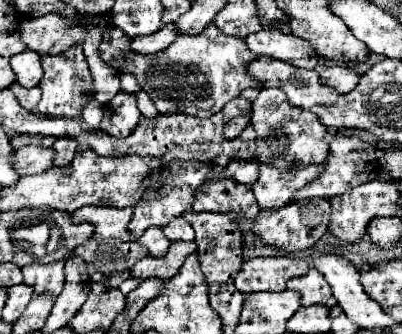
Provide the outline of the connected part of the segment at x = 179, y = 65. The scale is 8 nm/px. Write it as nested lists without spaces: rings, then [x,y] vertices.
[[[207,25],[201,37],[177,37],[173,45],[157,55],[139,55],[129,49],[129,35],[121,29],[109,29],[99,45],[99,55],[117,73],[133,73],[141,89],[153,99],[161,115],[185,113],[193,117],[211,117],[223,109],[223,105],[247,87],[263,87],[261,81],[247,73],[251,61],[259,55],[249,51],[245,39],[229,37],[215,25]]]

